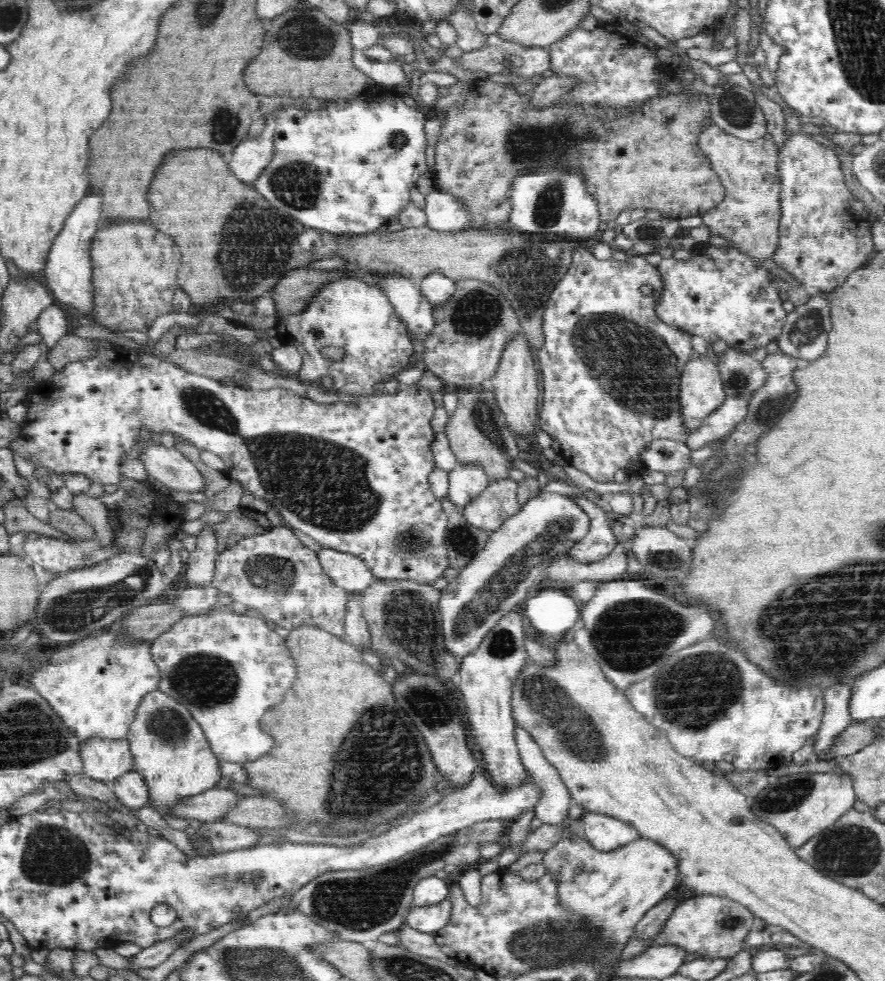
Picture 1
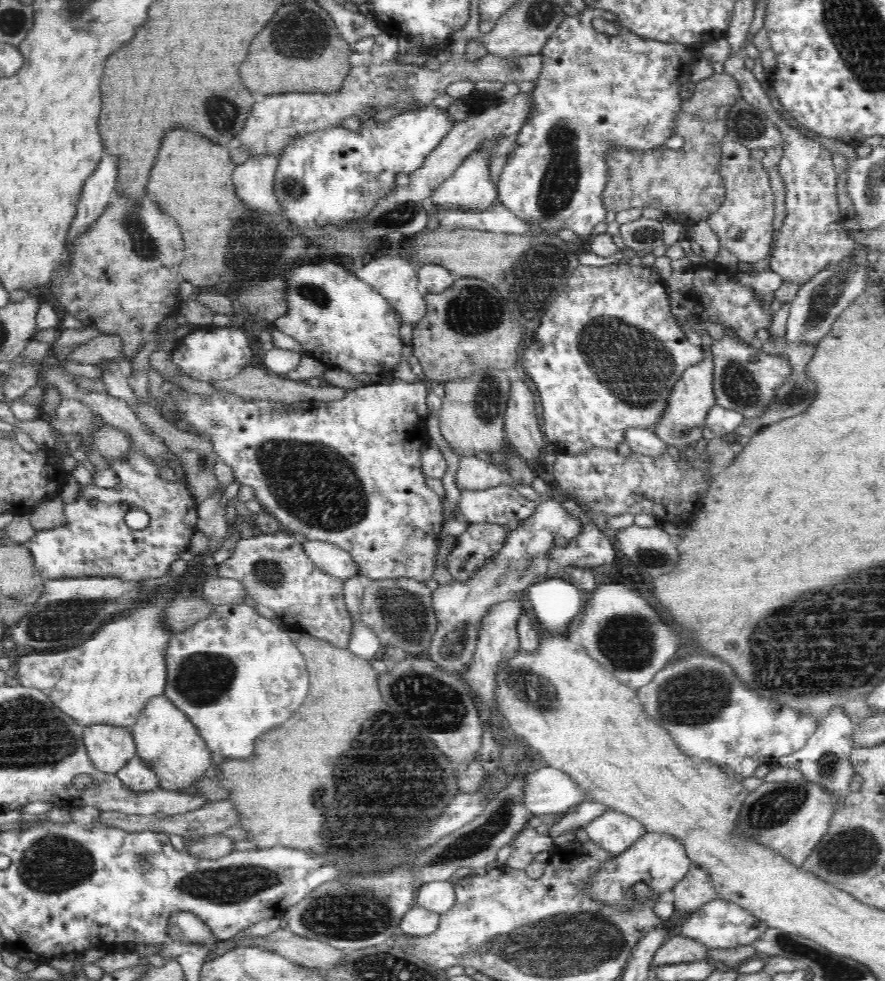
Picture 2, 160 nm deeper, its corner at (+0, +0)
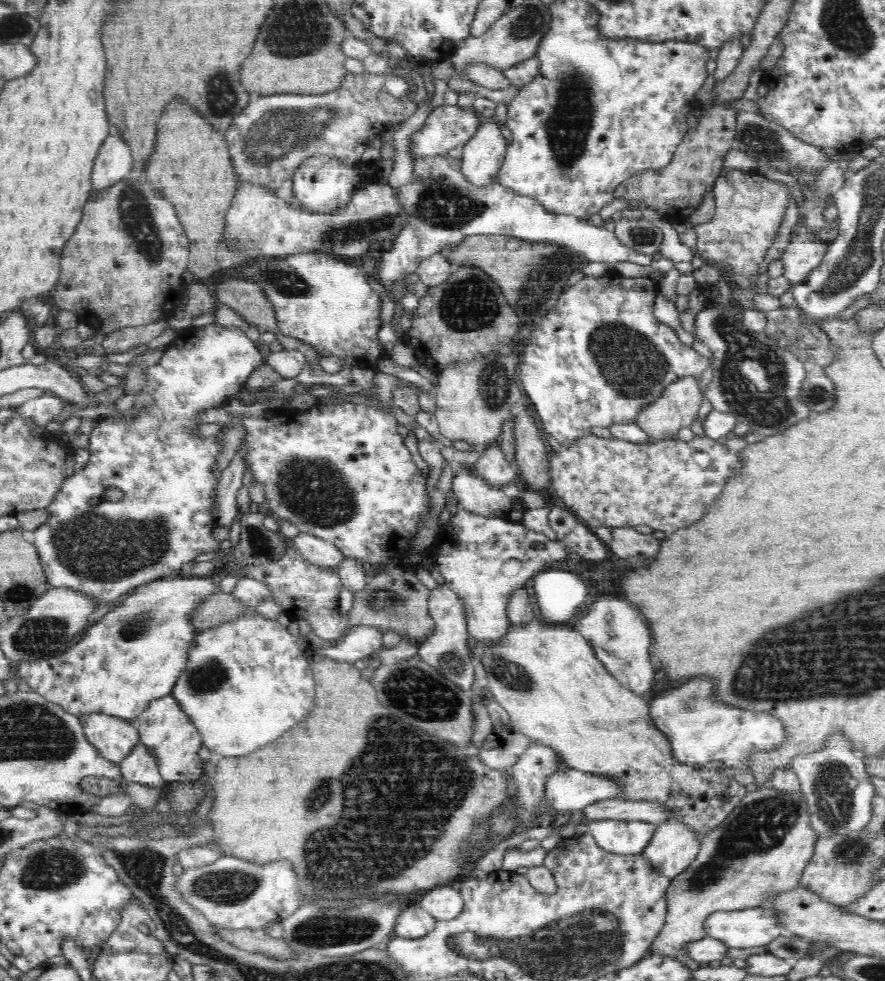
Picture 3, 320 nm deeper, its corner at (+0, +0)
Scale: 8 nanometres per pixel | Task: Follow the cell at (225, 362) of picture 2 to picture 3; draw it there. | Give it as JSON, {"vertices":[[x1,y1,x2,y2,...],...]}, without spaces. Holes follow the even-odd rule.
{"vertices":[[210,324,209,326,202,326,198,329,198,335,195,332,197,329,192,328,192,335,188,337,181,337,177,342,169,345,164,351,162,359,152,367,146,367,146,385,139,390,140,394,146,394,152,398,150,406,143,406,136,408,131,407,128,410,115,411,112,414,104,415,99,418,100,424,90,432,90,442,88,450,90,452,89,461,87,464,71,474,61,484,60,492,51,500,51,503,45,508,49,512,49,517,44,524,33,530,34,546,36,547,41,568,47,579,47,586,54,588,71,588,82,592,84,596,93,598,97,604,104,604,110,600,116,600,124,593,130,593,136,587,159,580,163,577,173,576,182,569,182,565,191,562,204,554,204,552,216,552,220,548,220,543,214,539,212,530,216,528,216,519,214,519,214,502,216,502,216,486,218,486,218,478,220,472,216,472,216,460,222,452,222,446,218,444,216,439,203,438,196,434,196,429,200,426,200,422,196,418,206,412,206,410,214,410,220,408,230,402,236,394,240,394,240,390,246,386,246,380,250,378,256,368,261,367,265,360,263,353,258,351,255,342,252,342,244,332,235,328,225,328,219,324],[106,488,120,488,124,494,124,498,118,502,106,501,102,496],[92,498,99,498,97,505,92,505,90,500]]}

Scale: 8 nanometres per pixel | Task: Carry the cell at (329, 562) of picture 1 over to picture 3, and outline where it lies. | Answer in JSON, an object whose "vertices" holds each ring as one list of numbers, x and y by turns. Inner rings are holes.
{"vertices":[[299,533,289,540,308,562,323,569,336,569,344,558,343,552,332,542,313,534]]}

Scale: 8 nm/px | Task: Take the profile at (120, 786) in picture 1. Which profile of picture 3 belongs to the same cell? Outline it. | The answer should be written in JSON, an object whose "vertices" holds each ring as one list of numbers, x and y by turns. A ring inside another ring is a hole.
{"vertices":[[140,742,121,760,119,767,125,781,150,785,151,788,167,787,167,782,159,774,156,759]]}

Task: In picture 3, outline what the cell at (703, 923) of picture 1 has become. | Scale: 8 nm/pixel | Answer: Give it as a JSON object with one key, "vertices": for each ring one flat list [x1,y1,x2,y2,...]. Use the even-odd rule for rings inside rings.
{"vertices":[[760,907,714,912,704,926,708,936,722,941,728,948,743,950,765,946,774,938,788,934,786,928,779,925,774,910]]}

